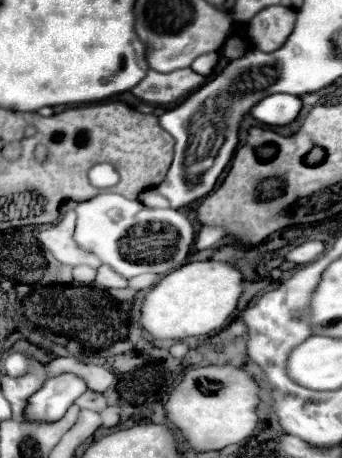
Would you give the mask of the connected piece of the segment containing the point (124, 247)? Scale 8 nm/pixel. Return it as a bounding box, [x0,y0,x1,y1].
[75,193,195,277]

